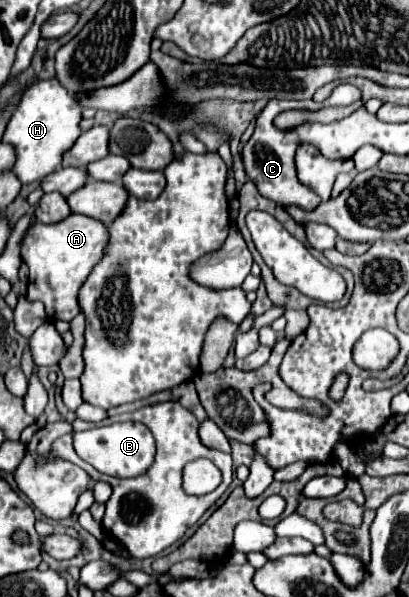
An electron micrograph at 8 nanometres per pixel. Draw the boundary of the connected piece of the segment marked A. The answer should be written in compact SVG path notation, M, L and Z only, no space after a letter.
M72 213L52 225L34 223L22 241L22 261L30 267L26 299L42 301L50 321L72 321L80 313L78 289L86 281L92 267L98 263L106 241L106 225L86 215Z

